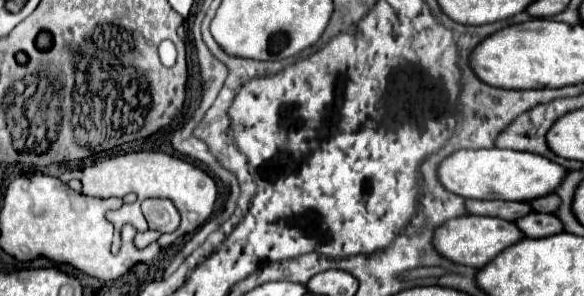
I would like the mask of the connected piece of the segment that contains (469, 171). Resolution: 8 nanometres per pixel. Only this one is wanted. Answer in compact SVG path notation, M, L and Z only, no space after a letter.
M488 148L488 150L458 150L440 162L436 174L440 184L448 192L462 198L528 202L552 194L552 190L556 190L556 184L564 180L566 170L542 156L532 156L528 152Z

